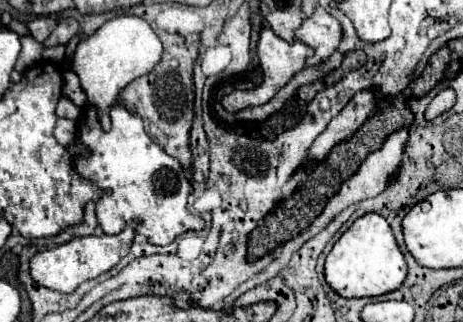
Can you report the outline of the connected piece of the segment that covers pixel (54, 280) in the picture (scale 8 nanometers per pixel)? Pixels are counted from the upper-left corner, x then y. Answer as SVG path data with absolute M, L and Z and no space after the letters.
M131 221L121 233L117 235L89 235L89 237L75 237L69 243L63 243L59 247L47 249L43 253L37 253L31 257L31 277L35 283L61 291L61 293L73 293L83 281L95 279L101 273L107 273L111 267L115 267L131 249L133 237L135 237L137 223Z

